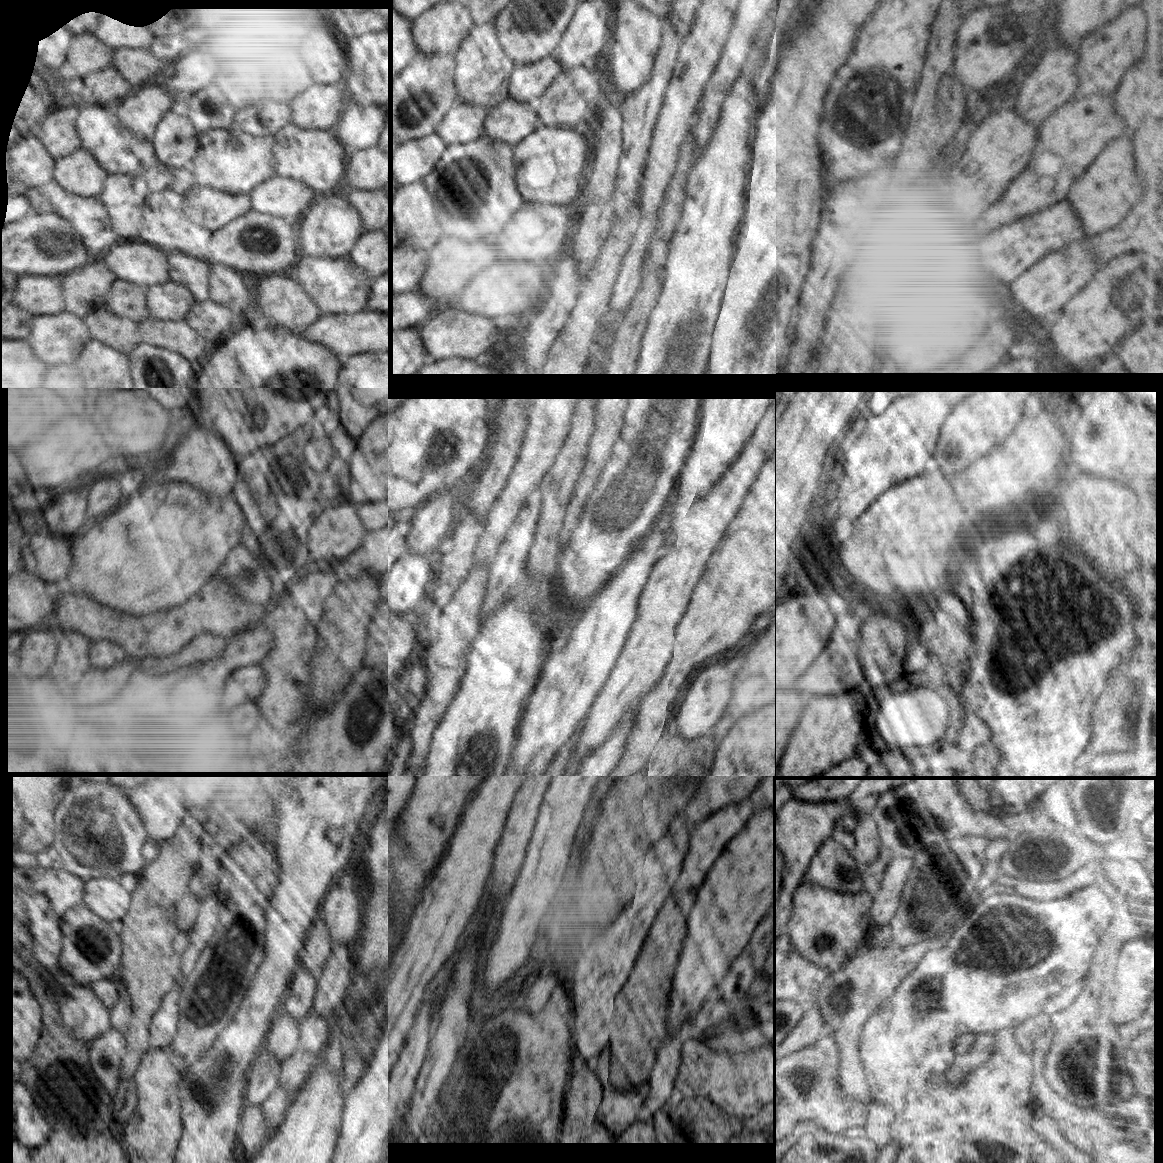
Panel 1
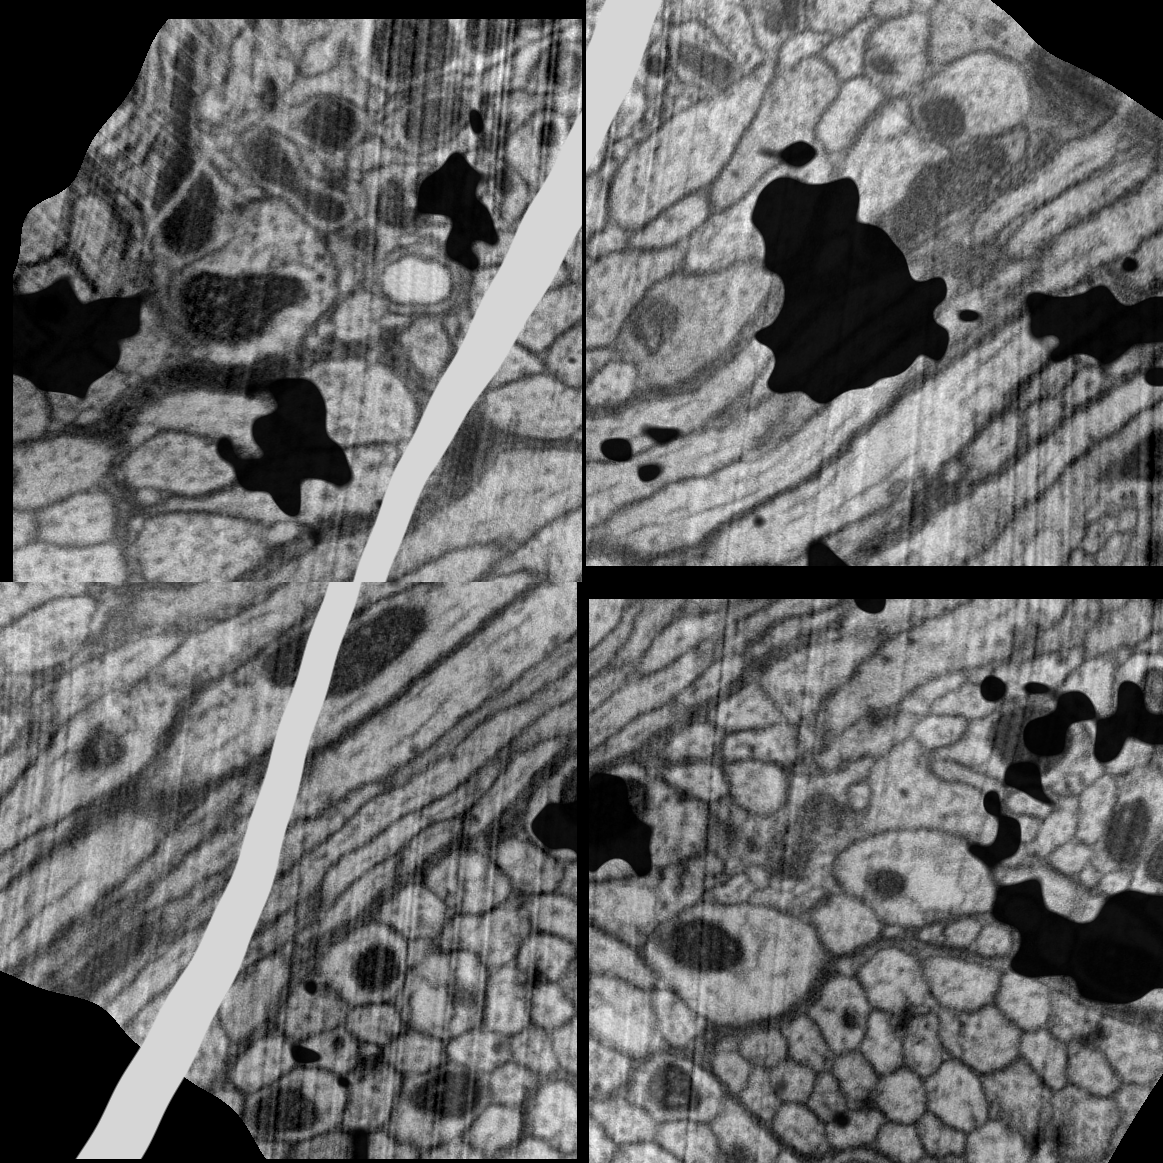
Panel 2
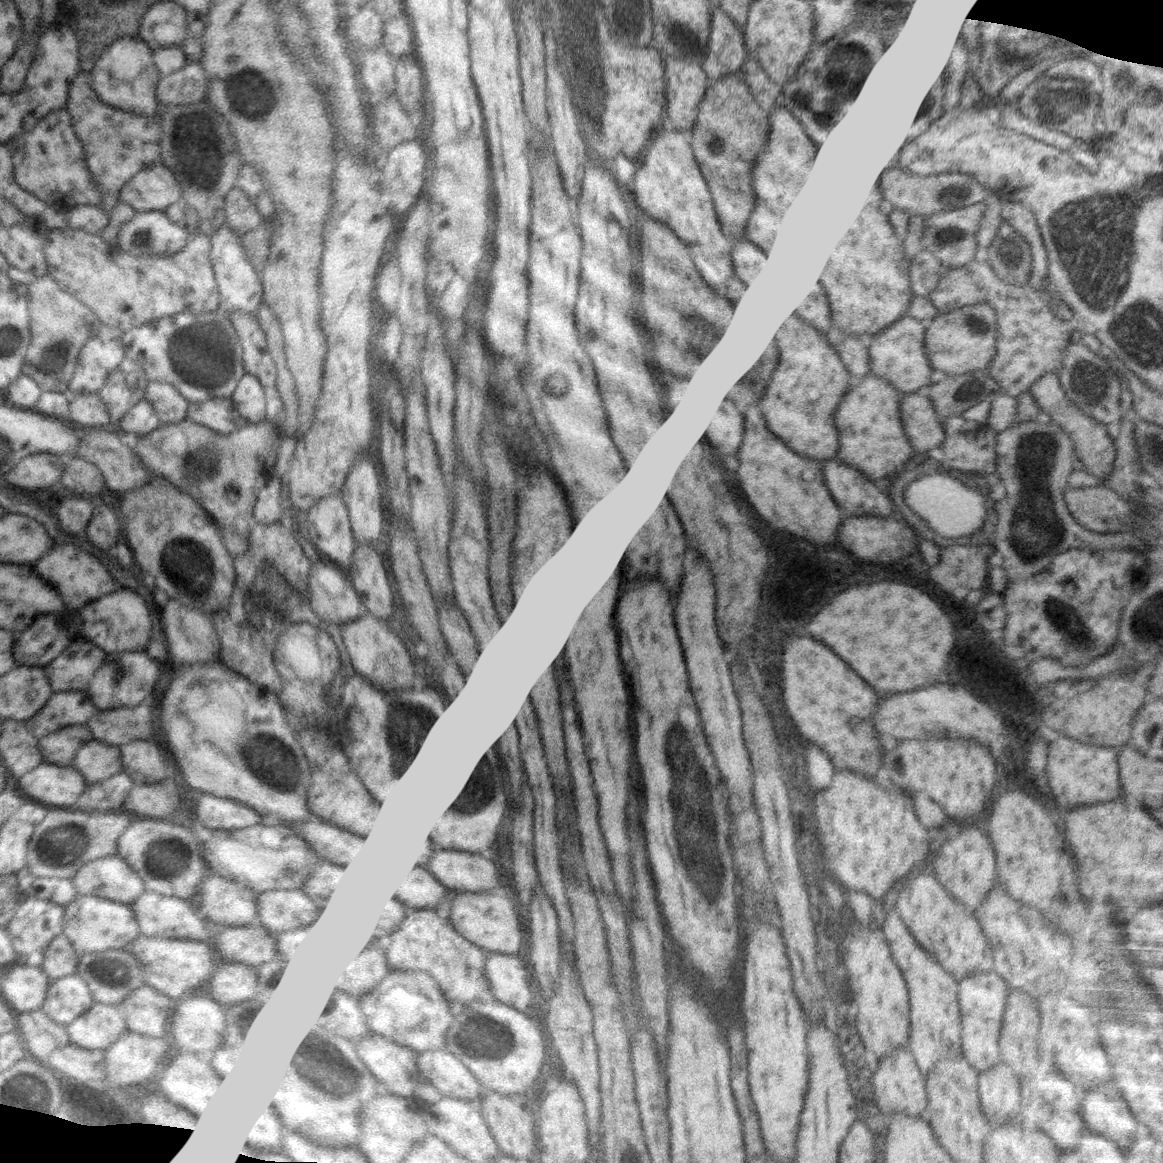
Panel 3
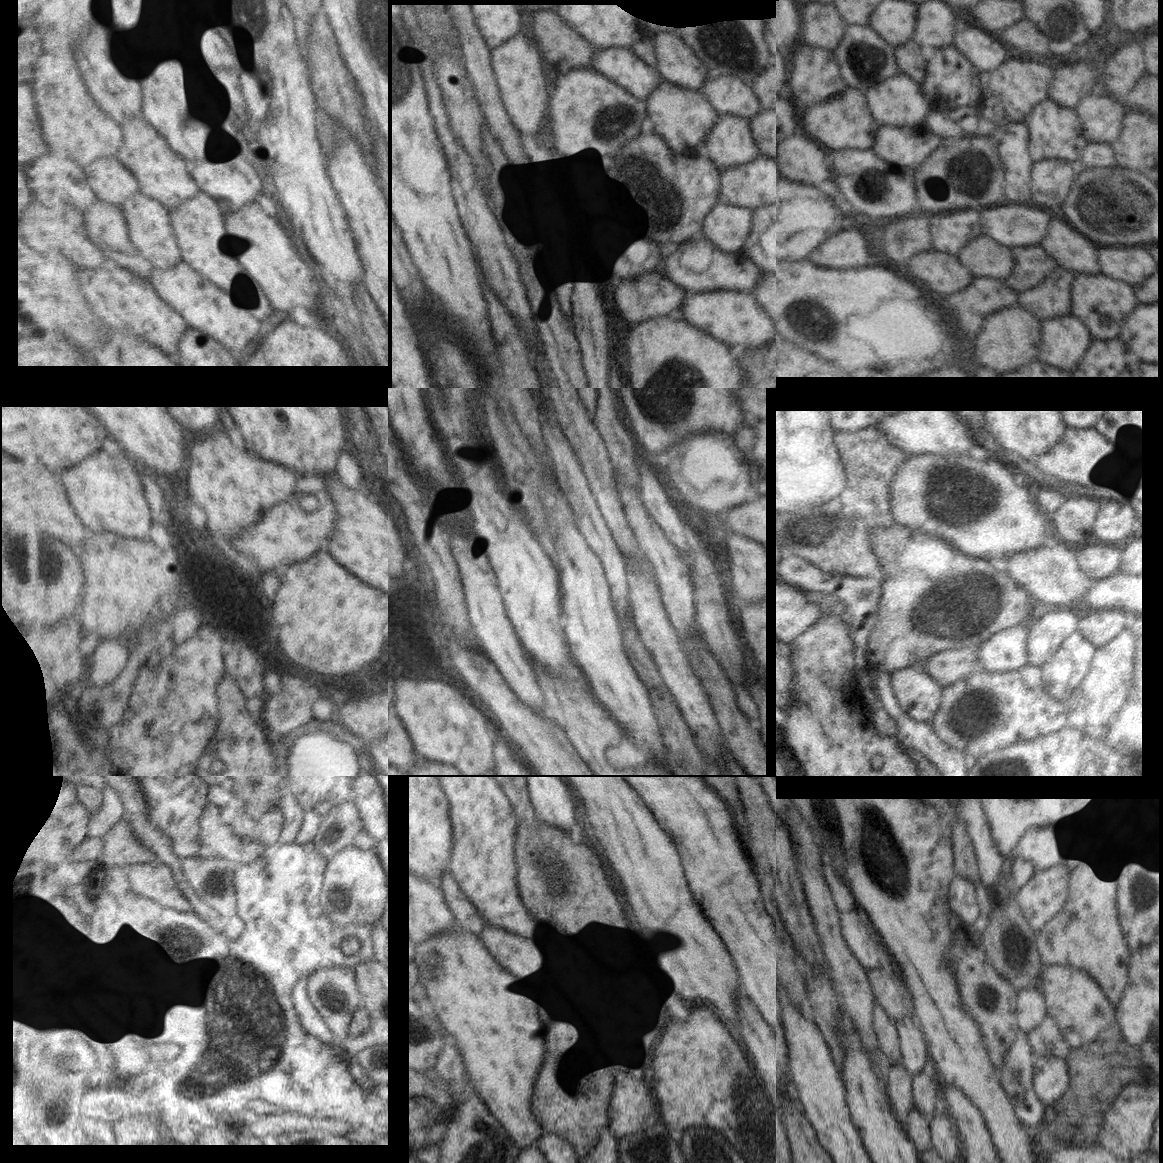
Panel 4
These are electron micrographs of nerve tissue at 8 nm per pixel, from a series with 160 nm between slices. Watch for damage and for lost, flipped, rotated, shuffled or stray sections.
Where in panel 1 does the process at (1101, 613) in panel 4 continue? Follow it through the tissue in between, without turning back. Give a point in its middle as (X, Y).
(38, 653)

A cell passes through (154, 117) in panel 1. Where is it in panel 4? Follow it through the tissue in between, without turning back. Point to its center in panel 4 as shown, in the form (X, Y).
(984, 53)

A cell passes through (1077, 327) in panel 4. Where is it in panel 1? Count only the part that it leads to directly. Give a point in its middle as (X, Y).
(108, 378)

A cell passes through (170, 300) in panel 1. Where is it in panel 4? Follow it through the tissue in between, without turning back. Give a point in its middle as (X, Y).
(985, 258)

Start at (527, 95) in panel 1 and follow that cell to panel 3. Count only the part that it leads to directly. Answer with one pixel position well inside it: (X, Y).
(458, 1122)

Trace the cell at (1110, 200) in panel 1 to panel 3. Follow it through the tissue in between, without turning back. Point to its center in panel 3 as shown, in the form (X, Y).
(983, 999)

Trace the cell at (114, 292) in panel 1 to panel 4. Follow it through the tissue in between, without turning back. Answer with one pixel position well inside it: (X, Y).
(1032, 262)

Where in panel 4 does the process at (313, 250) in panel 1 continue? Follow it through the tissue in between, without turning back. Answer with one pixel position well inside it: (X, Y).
(799, 159)

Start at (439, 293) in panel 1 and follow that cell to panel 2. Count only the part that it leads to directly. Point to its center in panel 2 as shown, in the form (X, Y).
(494, 937)

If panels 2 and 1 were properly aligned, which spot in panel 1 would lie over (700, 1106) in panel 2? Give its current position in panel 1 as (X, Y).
(240, 237)

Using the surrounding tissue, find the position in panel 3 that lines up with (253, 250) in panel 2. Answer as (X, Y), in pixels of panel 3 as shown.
(1111, 593)

